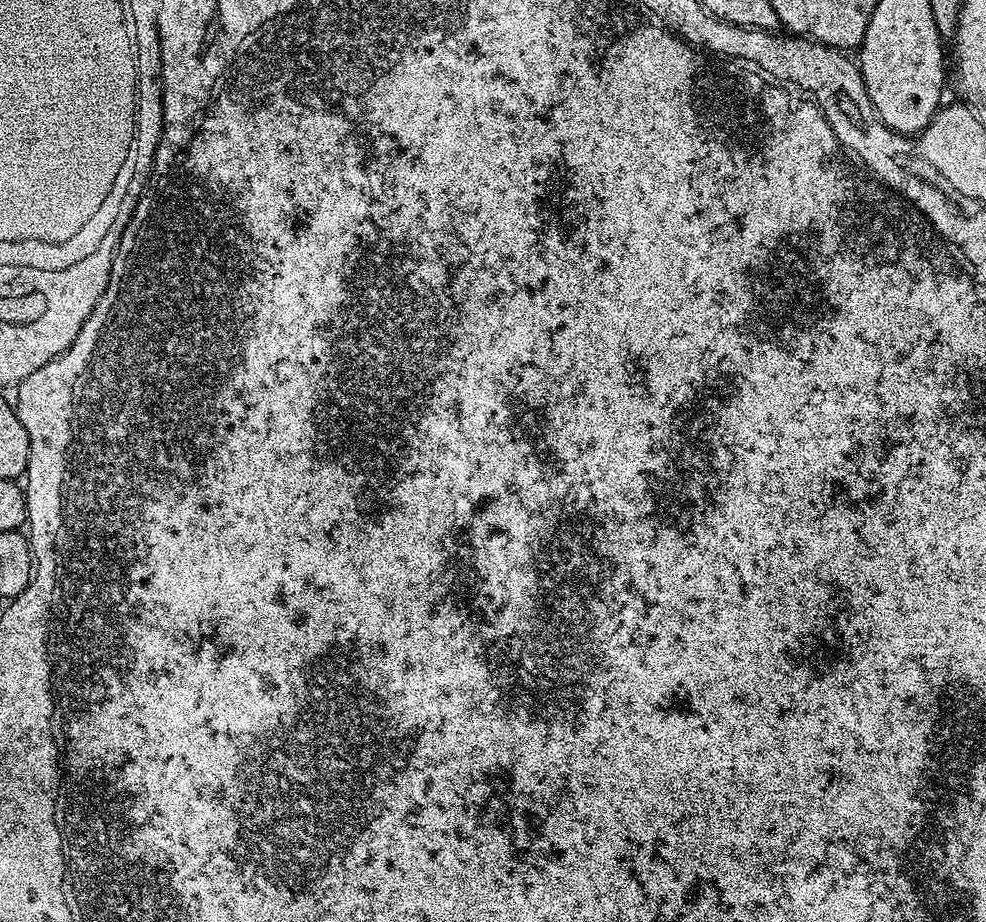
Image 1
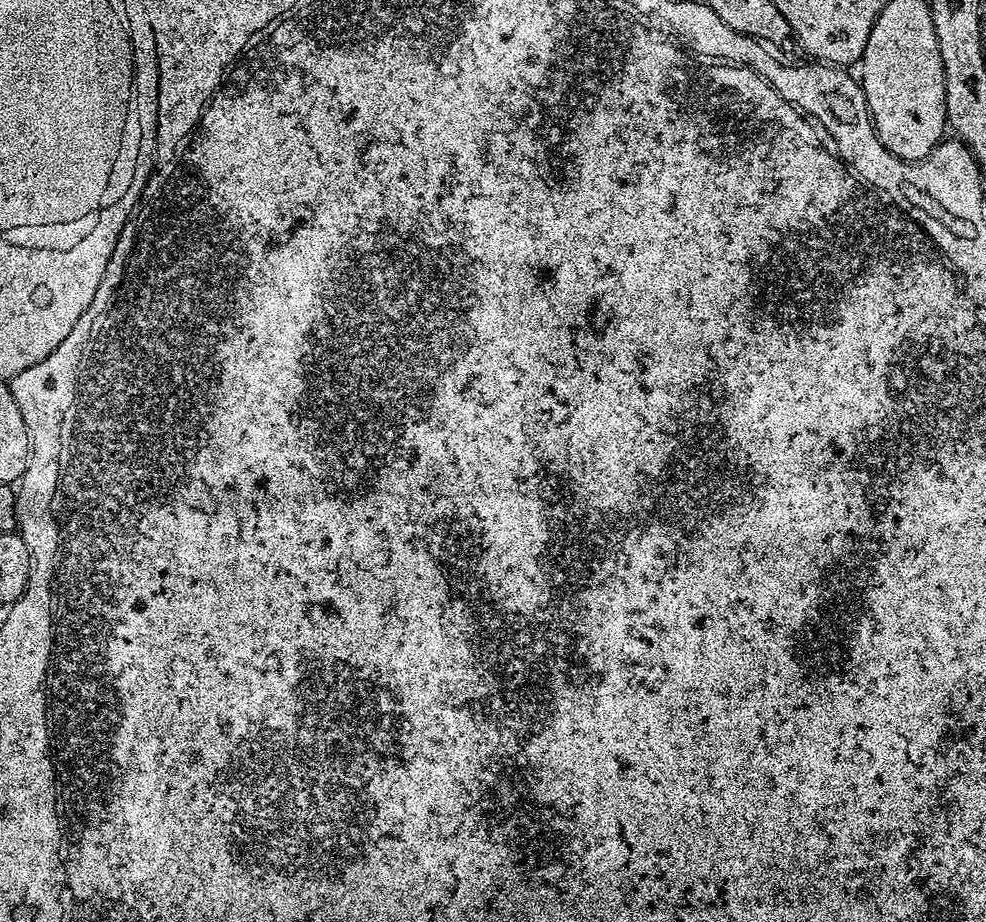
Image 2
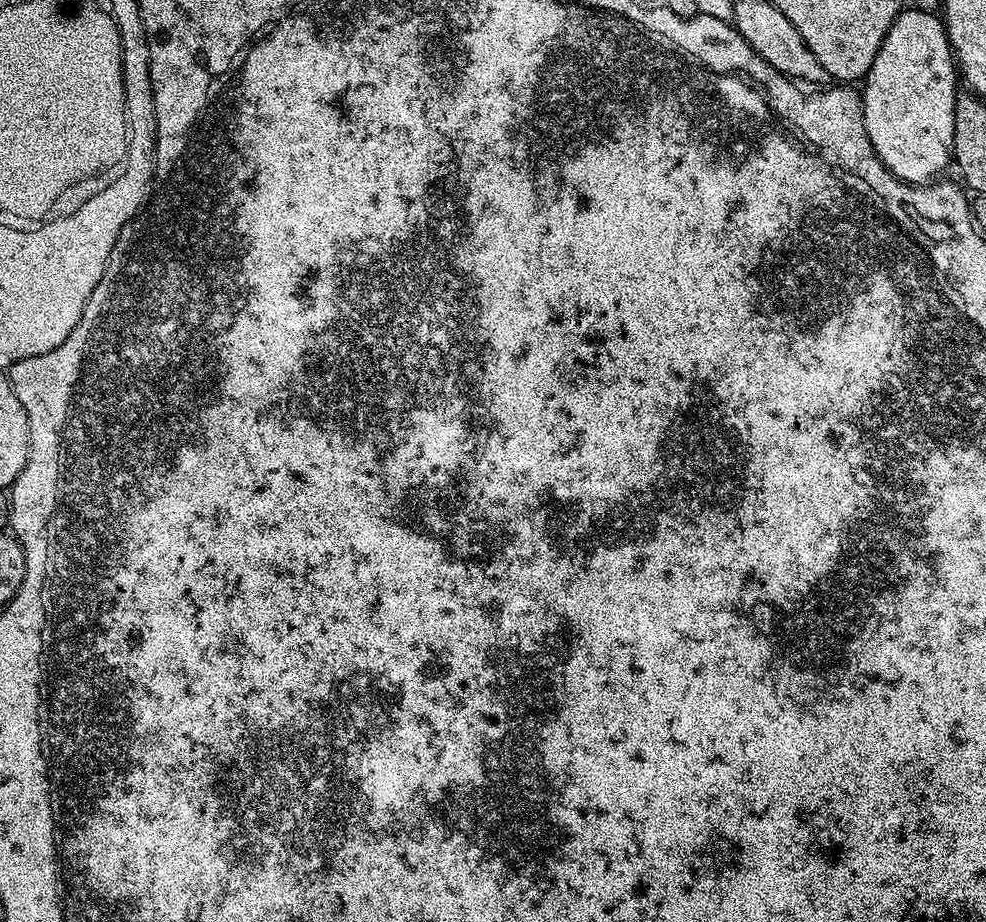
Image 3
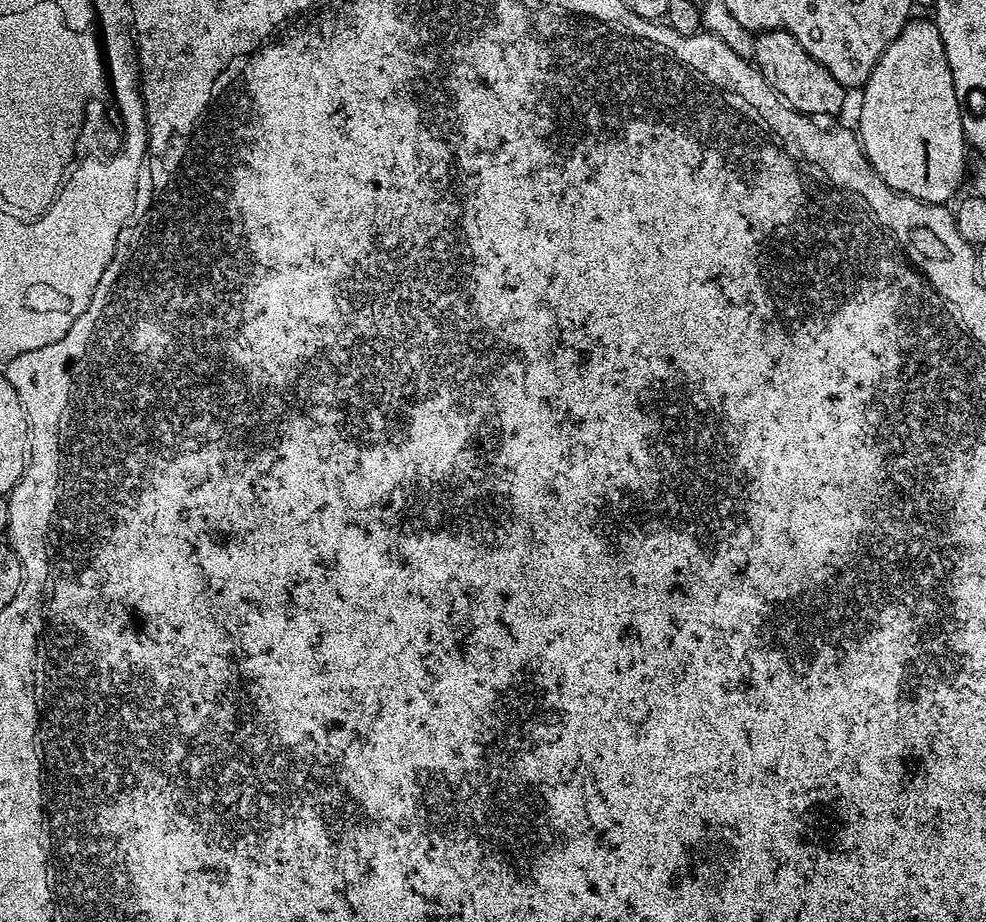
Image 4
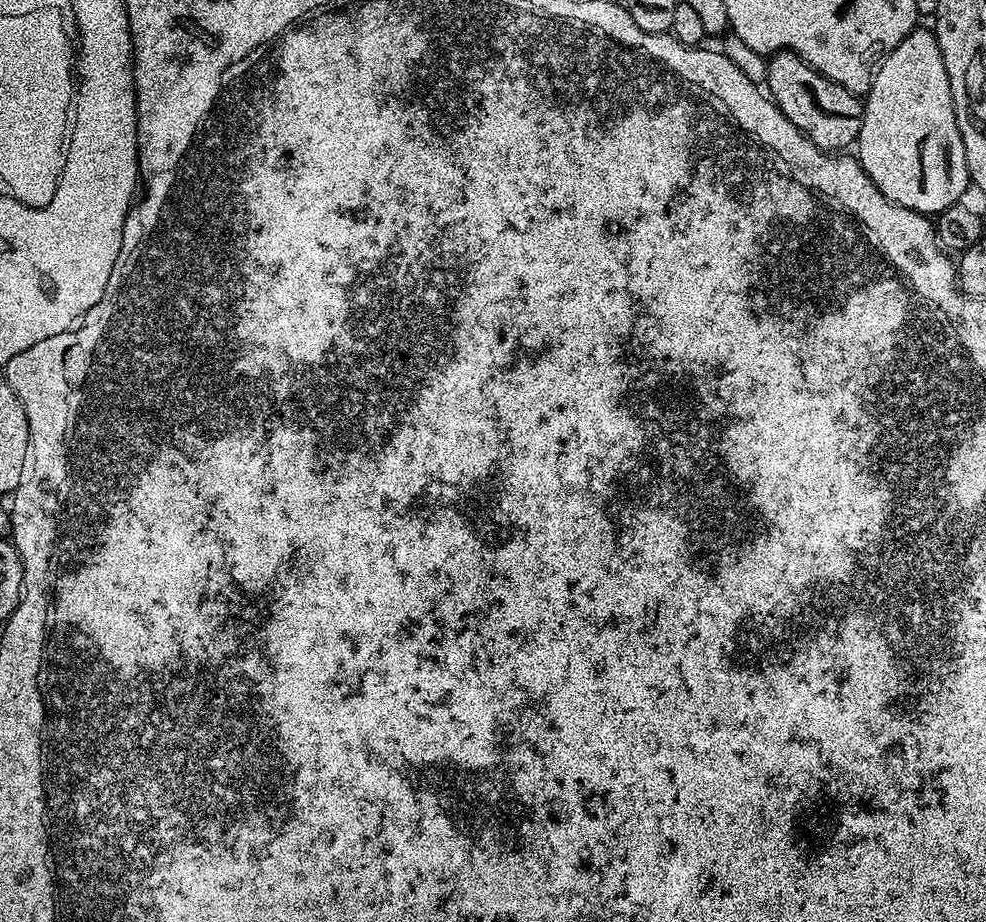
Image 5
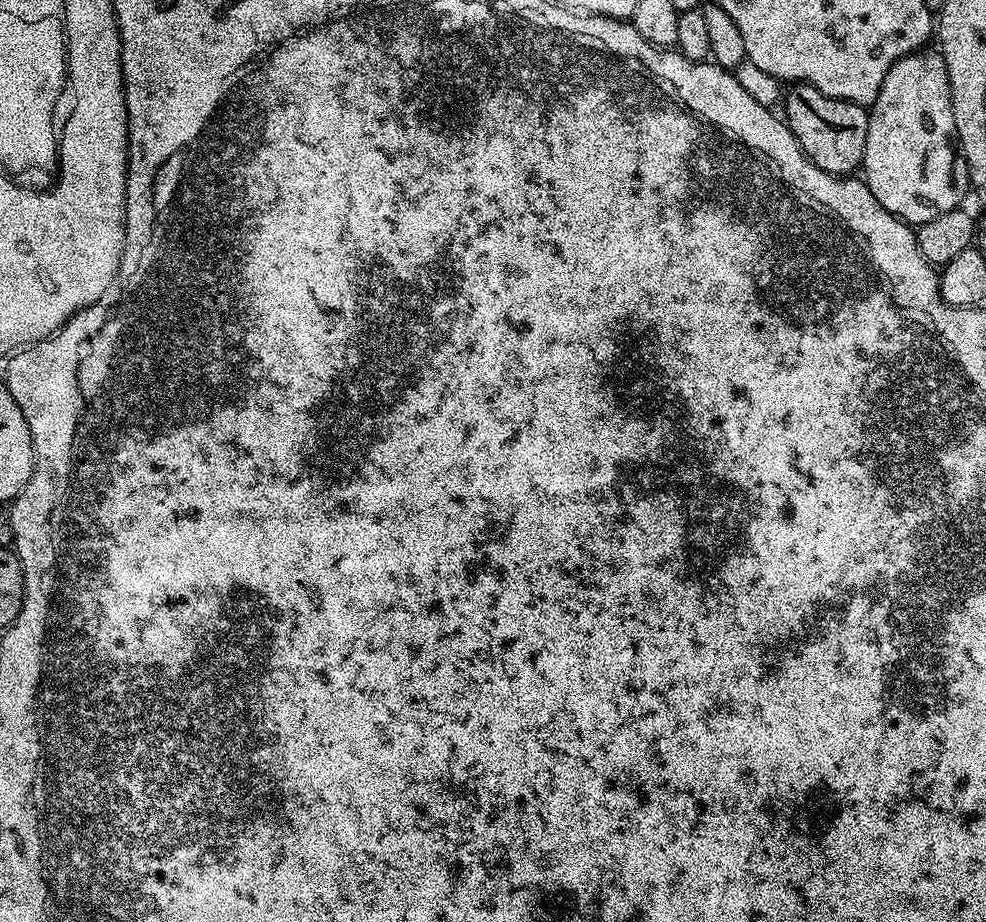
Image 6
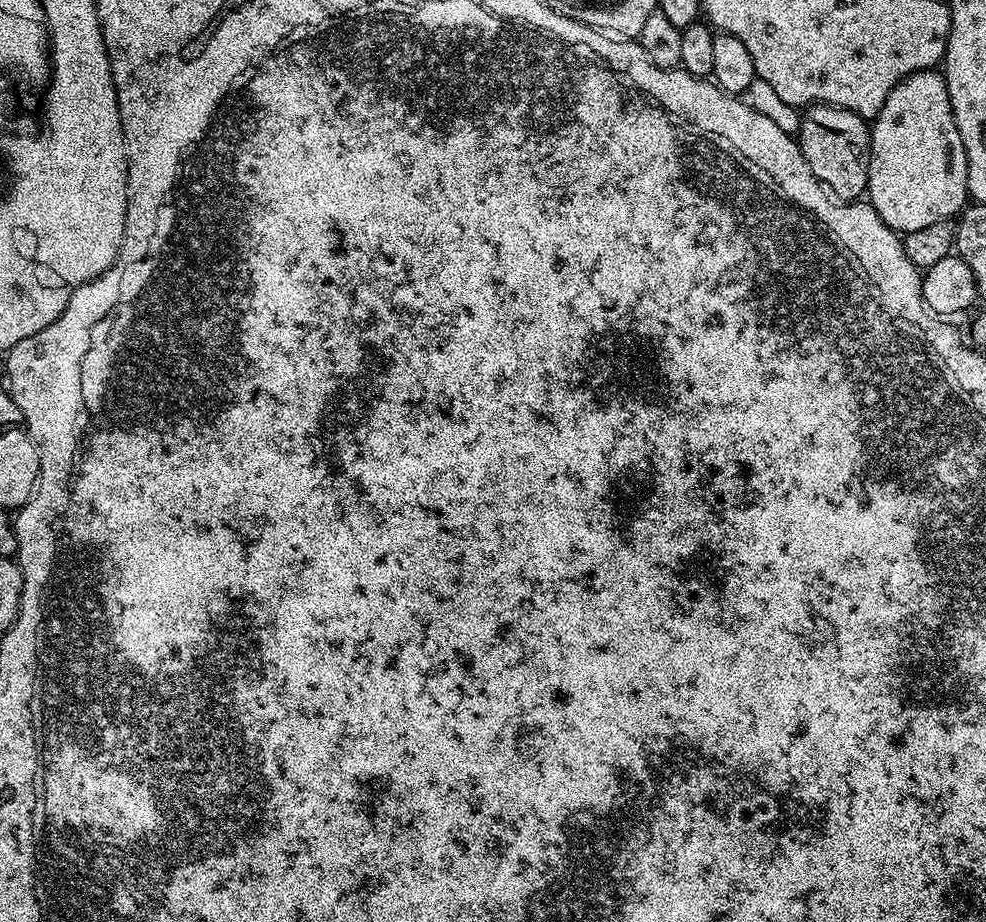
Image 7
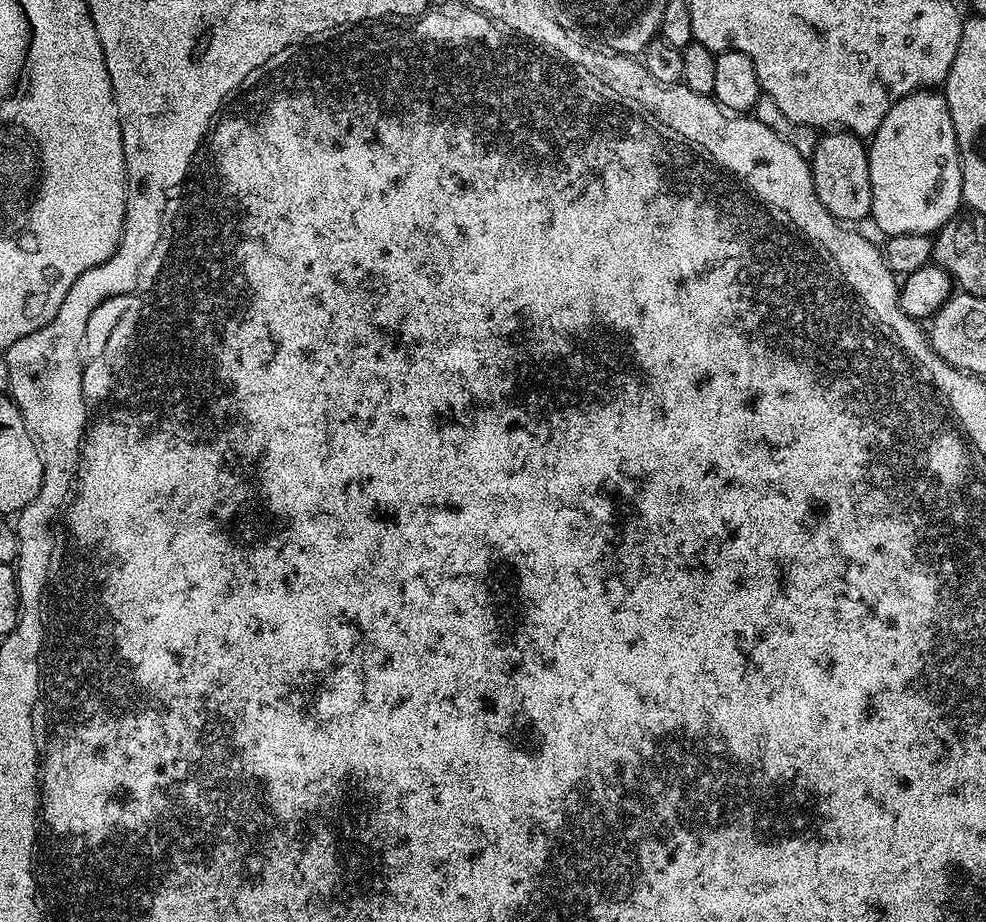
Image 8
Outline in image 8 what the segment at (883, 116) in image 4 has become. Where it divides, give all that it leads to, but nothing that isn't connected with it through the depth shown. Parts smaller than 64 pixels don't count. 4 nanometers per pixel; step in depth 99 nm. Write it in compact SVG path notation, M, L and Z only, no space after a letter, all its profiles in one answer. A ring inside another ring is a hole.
M921 90L919 92L911 92L906 98L902 98L890 110L890 114L886 114L886 118L882 118L882 126L878 126L878 130L870 138L867 145L868 161L870 162L870 190L872 191L872 215L871 223L876 223L878 227L884 231L885 237L897 236L898 234L935 234L939 232L940 227L945 224L951 216L955 216L962 208L962 170L960 169L960 151L958 150L958 142L954 134L954 122L950 118L950 106L946 102L943 91L940 90Z

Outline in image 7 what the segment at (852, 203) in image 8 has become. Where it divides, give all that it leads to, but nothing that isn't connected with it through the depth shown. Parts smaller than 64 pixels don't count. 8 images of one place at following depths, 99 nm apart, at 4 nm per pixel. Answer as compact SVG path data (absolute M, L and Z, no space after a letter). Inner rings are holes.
M813 104L805 107L800 118L798 143L810 170L816 175L816 179L837 201L856 202L867 193L872 129L865 117L845 108L835 108L832 104Z

